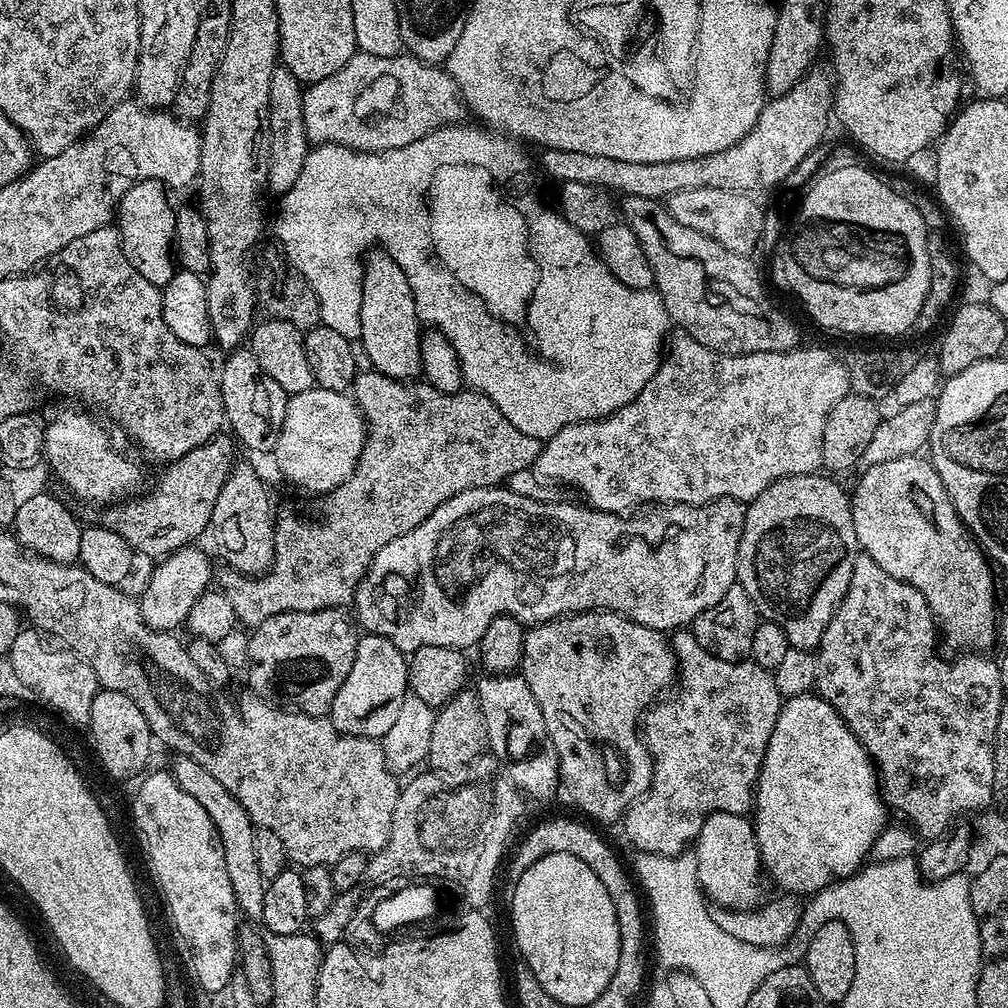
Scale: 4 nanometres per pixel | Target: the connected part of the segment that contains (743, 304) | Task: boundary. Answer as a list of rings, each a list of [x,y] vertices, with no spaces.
[[[625,196],[619,201],[618,212],[623,223],[632,227],[638,242],[644,248],[652,267],[654,288],[665,304],[671,323],[679,331],[724,356],[745,356],[755,352],[790,352],[801,343],[795,322],[768,297],[769,285],[766,280],[764,285],[764,280],[756,269],[755,259],[734,254],[734,250],[726,250],[726,246],[714,242],[714,238],[690,226],[682,226],[682,222],[673,218],[663,203],[650,198]]]

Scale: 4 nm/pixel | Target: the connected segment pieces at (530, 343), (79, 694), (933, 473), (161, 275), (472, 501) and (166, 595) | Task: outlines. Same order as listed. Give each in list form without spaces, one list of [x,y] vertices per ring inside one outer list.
[[[462,125],[439,128],[401,148],[385,152],[366,152],[363,155],[337,144],[315,145],[309,151],[297,181],[283,193],[280,217],[276,220],[276,236],[280,239],[279,247],[288,263],[304,275],[306,282],[314,290],[320,303],[320,323],[330,330],[338,330],[338,334],[350,341],[355,341],[360,335],[364,281],[362,257],[377,246],[387,252],[390,258],[394,258],[394,262],[398,262],[398,266],[414,286],[412,297],[416,303],[417,316],[425,325],[434,326],[435,331],[444,335],[454,346],[460,359],[465,385],[483,396],[489,396],[494,406],[498,406],[498,410],[502,410],[502,414],[510,418],[510,422],[514,422],[514,426],[518,426],[522,434],[530,434],[535,440],[543,442],[563,429],[560,424],[564,427],[570,426],[568,420],[576,424],[576,416],[601,420],[600,412],[608,416],[611,414],[608,408],[619,410],[616,406],[616,392],[612,392],[612,396],[604,396],[608,404],[600,408],[600,404],[596,404],[596,388],[600,388],[600,384],[616,384],[616,380],[620,380],[620,384],[636,384],[636,380],[640,380],[640,376],[628,376],[628,352],[640,352],[640,332],[636,332],[636,328],[640,328],[640,308],[632,304],[632,296],[648,296],[652,288],[633,288],[628,296],[620,296],[622,282],[618,282],[618,278],[612,280],[614,274],[610,274],[608,267],[592,260],[592,255],[597,252],[593,241],[575,229],[555,207],[547,208],[540,201],[539,194],[532,189],[532,168],[528,165],[525,152],[512,139],[498,132]]]
[[[22,630],[14,638],[10,653],[13,674],[66,723],[87,726],[90,722],[90,706],[94,706],[98,691],[94,670],[80,656],[63,646],[53,646],[39,631],[31,631]]]
[[[919,454],[904,458],[893,455],[889,460],[880,460],[861,474],[856,493],[853,491],[850,499],[856,543],[863,555],[874,558],[886,574],[920,591],[930,606],[943,647],[945,644],[948,648],[960,648],[956,650],[988,650],[984,648],[997,643],[998,588],[995,583],[992,585],[993,565],[956,512],[931,459]]]
[[[139,180],[126,190],[118,209],[120,241],[124,244],[126,258],[146,282],[157,286],[168,284],[174,271],[177,209],[172,208],[167,194],[165,185],[158,180]]]
[[[497,486],[494,488],[471,488],[462,494],[458,494],[454,498],[450,498],[446,502],[442,502],[442,506],[438,506],[434,510],[434,514],[430,514],[430,518],[426,518],[426,522],[422,522],[414,530],[410,530],[406,534],[402,534],[398,538],[394,538],[394,542],[386,542],[386,546],[382,546],[382,550],[378,550],[378,554],[372,559],[372,564],[368,567],[368,573],[362,578],[362,582],[356,588],[356,598],[354,601],[354,609],[356,608],[355,619],[360,619],[359,627],[365,633],[373,636],[381,636],[390,642],[394,642],[394,646],[398,646],[398,650],[405,654],[411,654],[418,651],[422,646],[450,646],[451,648],[459,648],[468,650],[468,647],[479,645],[482,634],[486,634],[486,626],[490,626],[490,622],[495,616],[513,616],[519,624],[525,626],[535,626],[545,624],[548,620],[558,620],[566,616],[573,615],[577,612],[616,612],[619,616],[624,616],[627,620],[638,622],[642,626],[650,626],[657,628],[660,632],[668,634],[673,630],[683,629],[685,626],[691,625],[692,619],[698,614],[702,614],[702,610],[710,610],[710,606],[714,606],[714,602],[718,602],[722,598],[722,594],[726,594],[726,590],[730,590],[737,583],[736,578],[736,555],[740,549],[740,539],[744,533],[744,514],[745,505],[739,500],[731,500],[730,497],[724,496],[721,500],[712,500],[708,504],[668,504],[660,513],[652,512],[656,510],[648,510],[645,516],[640,516],[637,520],[627,520],[627,515],[617,514],[615,512],[599,512],[597,508],[589,508],[583,503],[580,504],[554,504],[555,502],[545,502],[542,500],[531,500],[514,494],[507,486]]]
[[[197,546],[180,548],[170,553],[159,561],[160,564],[152,572],[144,593],[138,596],[140,613],[144,619],[144,625],[153,632],[177,631],[176,627],[183,625],[188,619],[190,606],[202,598],[202,594],[209,591],[212,580],[212,564],[208,556]]]

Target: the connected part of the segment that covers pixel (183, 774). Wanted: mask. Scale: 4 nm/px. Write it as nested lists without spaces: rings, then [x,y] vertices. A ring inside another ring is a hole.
[[[177,755],[175,759],[176,761],[170,765],[172,777],[178,782],[178,786],[182,786],[182,790],[186,790],[186,794],[191,794],[199,802],[206,810],[206,814],[210,814],[210,822],[214,822],[218,830],[222,842],[222,854],[226,858],[226,874],[230,874],[230,886],[234,886],[237,909],[243,915],[245,912],[248,915],[245,917],[249,921],[259,921],[266,882],[254,871],[252,855],[256,828],[250,814],[246,814],[242,802],[238,802],[238,798],[234,798],[234,794],[230,794],[230,790],[226,790],[226,786],[222,786],[222,782],[218,782],[218,778],[210,774],[210,770],[206,770],[206,766],[194,762],[194,758],[189,756]]]

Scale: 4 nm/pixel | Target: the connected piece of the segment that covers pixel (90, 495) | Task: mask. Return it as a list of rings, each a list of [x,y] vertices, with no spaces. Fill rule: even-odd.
[[[80,406],[64,408],[44,428],[44,452],[52,472],[80,500],[99,506],[111,506],[129,499],[144,480],[140,464],[132,456],[120,452],[112,436],[95,420],[91,411]]]

